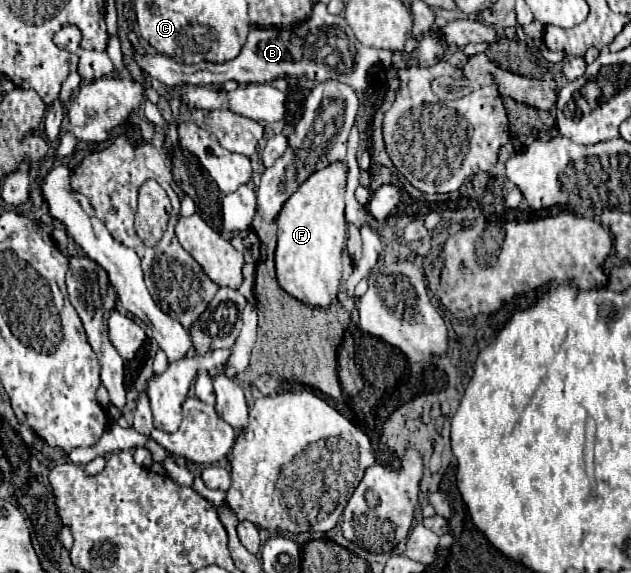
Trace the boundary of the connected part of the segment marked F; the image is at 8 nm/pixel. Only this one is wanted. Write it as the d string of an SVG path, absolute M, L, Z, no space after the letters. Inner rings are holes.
M332 162L316 170L298 186L286 200L278 214L278 248L276 274L278 284L304 304L328 308L338 294L342 278L342 250L346 248L346 220L344 220L344 192L346 192L346 164Z

